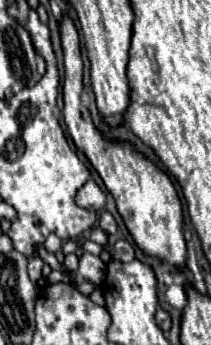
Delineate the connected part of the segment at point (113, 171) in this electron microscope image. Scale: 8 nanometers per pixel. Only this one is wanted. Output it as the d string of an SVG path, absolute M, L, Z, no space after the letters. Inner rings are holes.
M62 18L60 26L62 36L62 48L64 48L64 68L66 78L62 86L64 96L64 122L68 126L68 134L72 136L76 148L84 152L88 162L94 166L94 170L100 174L104 186L112 194L116 208L132 234L136 246L152 256L158 258L178 270L186 266L188 248L184 240L184 220L182 220L182 204L178 200L178 192L172 186L170 178L158 170L148 158L144 158L140 152L134 152L134 148L126 142L110 142L104 140L96 126L92 124L88 108L82 106L80 92L82 92L82 56L80 56L80 42L78 32L74 28L74 22L70 18Z

